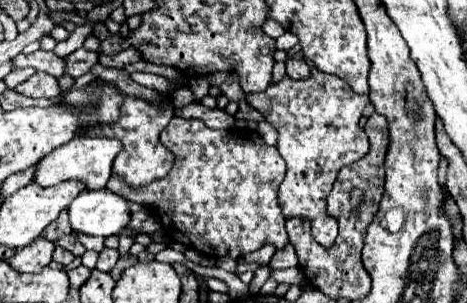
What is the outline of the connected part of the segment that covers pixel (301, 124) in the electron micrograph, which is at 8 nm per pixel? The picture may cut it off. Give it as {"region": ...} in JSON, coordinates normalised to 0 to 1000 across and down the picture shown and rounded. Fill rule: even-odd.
{"region":[[[666,228],[666,254],[649,267],[627,267],[615,248],[593,274],[576,281],[563,307],[533,307],[529,333],[593,426],[597,465],[593,492],[615,538],[610,597],[597,617],[597,663],[610,716],[657,716],[666,729],[670,782],[692,809],[713,809],[722,782],[722,729],[700,703],[700,644],[722,591],[722,571],[734,545],[747,545],[773,525],[790,498],[790,465],[782,432],[769,419],[769,393],[786,347],[786,314],[760,314],[760,300],[726,254]]]}

